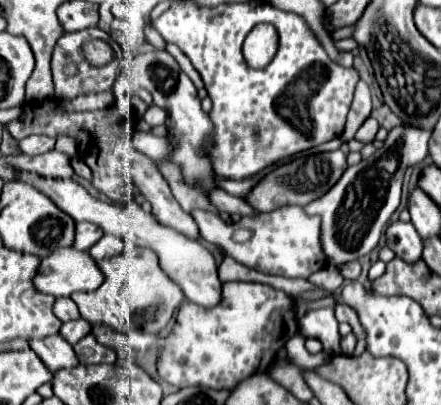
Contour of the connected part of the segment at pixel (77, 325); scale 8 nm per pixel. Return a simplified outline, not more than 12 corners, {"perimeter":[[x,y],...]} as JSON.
{"perimeter":[[82,318],[62,324],[60,336],[70,344],[92,332]]}

